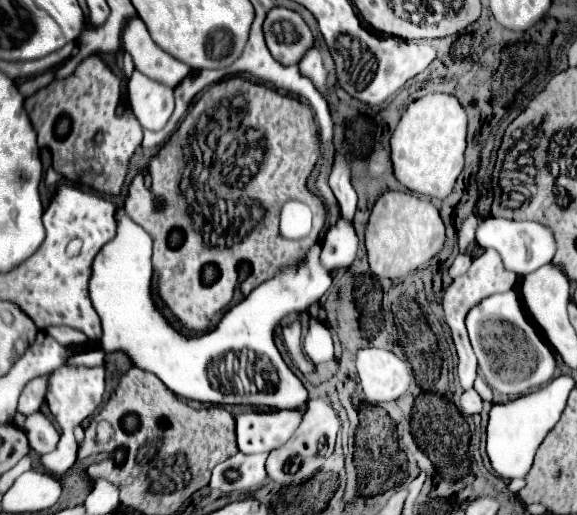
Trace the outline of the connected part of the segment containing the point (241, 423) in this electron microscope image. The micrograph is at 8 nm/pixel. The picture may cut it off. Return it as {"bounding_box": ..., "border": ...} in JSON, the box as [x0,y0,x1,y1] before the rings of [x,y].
{"bounding_box":[236,410,302,454],"border":[[[302,410],[244,412],[236,418],[238,448],[244,454],[270,452],[284,446],[302,422]]]}

